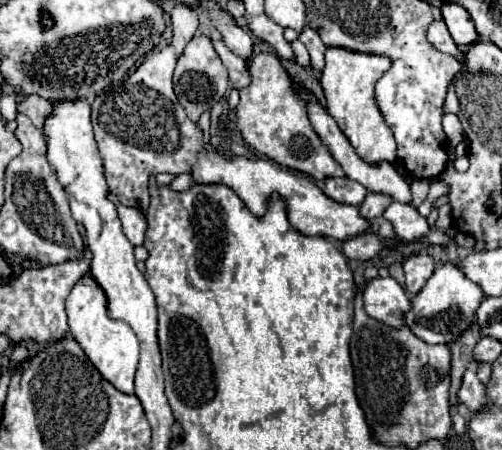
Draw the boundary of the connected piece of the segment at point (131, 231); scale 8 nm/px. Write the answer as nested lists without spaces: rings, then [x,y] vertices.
[[[107,193],[107,199],[111,199],[119,211],[119,219],[121,219],[121,227],[125,237],[133,243],[133,245],[143,245],[145,239],[145,229],[147,229],[147,221],[145,215],[133,207],[125,207],[119,203],[119,199],[115,199],[115,195]]]

